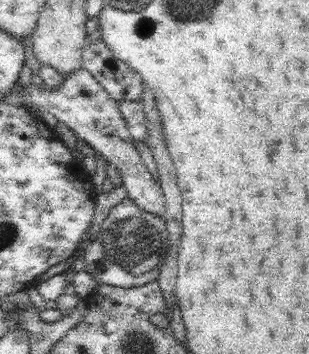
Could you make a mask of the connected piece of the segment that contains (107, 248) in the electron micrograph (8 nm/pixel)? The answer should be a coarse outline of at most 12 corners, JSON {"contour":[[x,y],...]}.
{"contour":[[130,197],[80,252],[98,283],[157,280],[170,248],[163,216]]}

